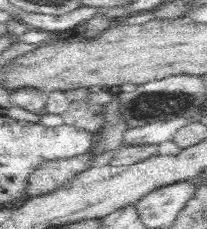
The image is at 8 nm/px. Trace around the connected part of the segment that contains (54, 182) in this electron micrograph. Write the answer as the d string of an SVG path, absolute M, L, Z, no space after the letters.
M90 154L76 155L67 159L51 160L39 164L27 178L24 194L39 197L59 189L90 164Z

